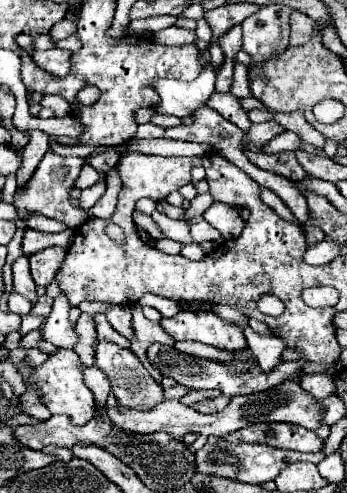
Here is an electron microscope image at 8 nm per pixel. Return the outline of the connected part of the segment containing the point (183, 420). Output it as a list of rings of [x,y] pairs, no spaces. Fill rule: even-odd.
[[[286,381],[280,387],[272,389],[272,391],[264,391],[264,393],[256,393],[256,395],[240,395],[240,397],[232,397],[232,401],[228,403],[228,407],[220,413],[212,413],[212,415],[204,415],[194,411],[192,407],[182,405],[180,401],[162,401],[158,403],[152,411],[132,411],[132,409],[124,409],[122,405],[118,405],[118,409],[106,409],[108,415],[112,415],[114,424],[130,433],[149,434],[156,431],[164,431],[174,435],[178,441],[186,435],[186,433],[198,433],[198,435],[214,435],[214,437],[224,437],[232,431],[238,431],[242,427],[254,425],[254,423],[296,423],[302,425],[306,429],[318,429],[320,427],[320,403],[308,395],[298,383],[294,381]]]

